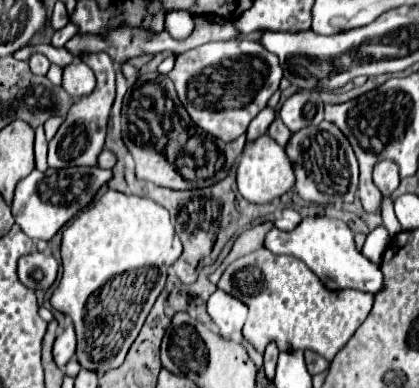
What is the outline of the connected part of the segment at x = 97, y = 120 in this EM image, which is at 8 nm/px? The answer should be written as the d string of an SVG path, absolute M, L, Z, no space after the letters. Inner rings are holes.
M82 52L80 60L88 64L96 74L96 90L88 96L82 96L76 100L76 104L70 108L66 120L62 122L60 130L56 132L56 138L50 142L48 150L48 166L50 168L66 168L66 166L94 166L98 164L98 156L104 150L110 110L116 98L116 70L114 62L106 52Z

